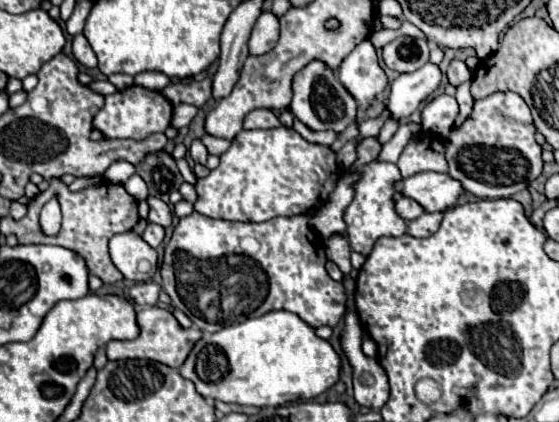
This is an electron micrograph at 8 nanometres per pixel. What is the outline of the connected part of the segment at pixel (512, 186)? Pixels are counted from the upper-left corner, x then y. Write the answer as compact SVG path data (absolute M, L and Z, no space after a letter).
M495 93L475 101L469 119L447 137L449 175L459 179L465 191L481 199L511 197L529 187L543 169L541 147L535 143L531 111L517 93Z

